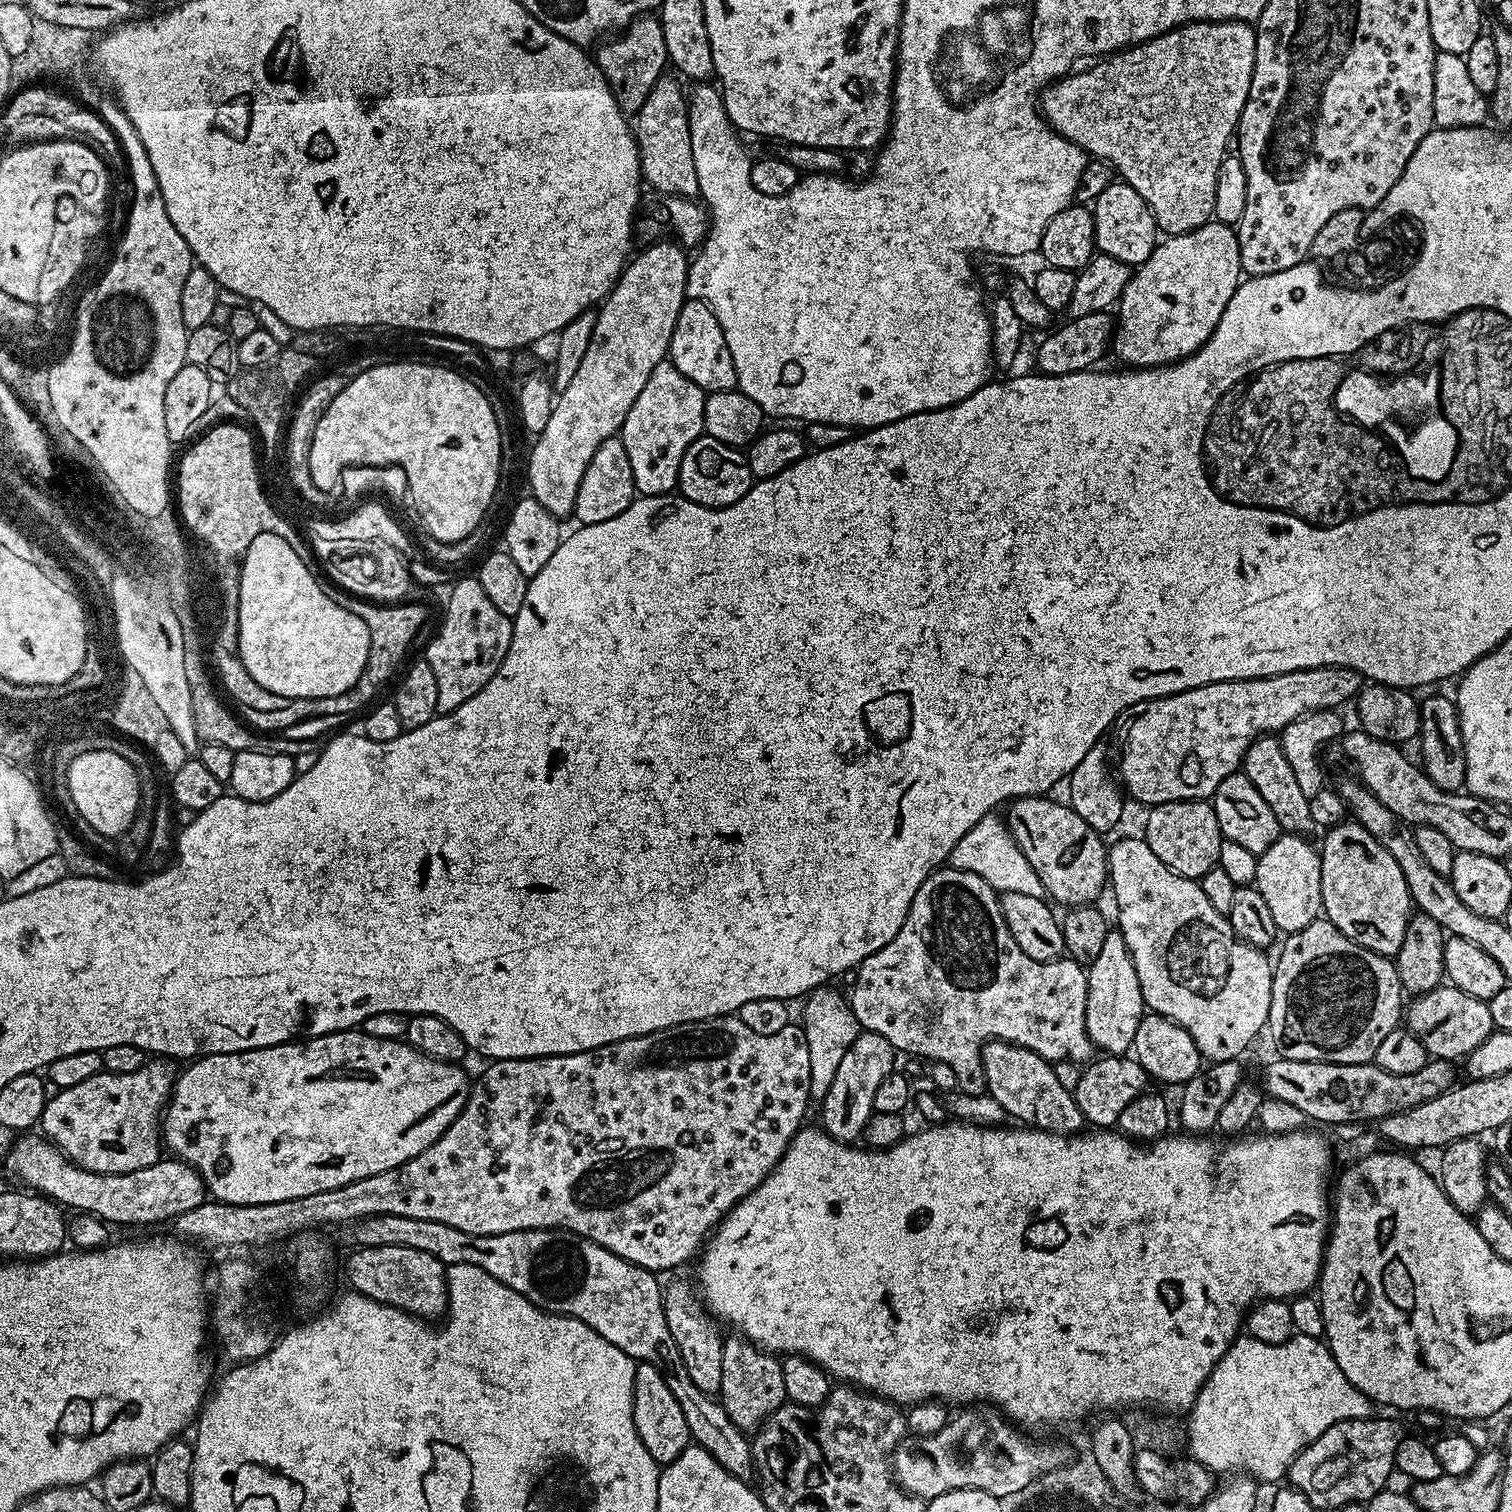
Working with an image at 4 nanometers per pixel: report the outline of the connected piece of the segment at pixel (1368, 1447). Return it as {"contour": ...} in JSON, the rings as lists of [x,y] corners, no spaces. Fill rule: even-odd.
{"contour":[[[1343,1420],[1330,1430],[1326,1430],[1314,1442],[1307,1444],[1294,1458],[1294,1462],[1288,1467],[1287,1483],[1293,1488],[1302,1490],[1306,1498],[1318,1510],[1333,1508],[1339,1510],[1347,1504],[1367,1502],[1389,1487],[1388,1479],[1394,1476],[1396,1467],[1396,1455],[1398,1454],[1398,1442],[1402,1442],[1406,1435],[1406,1429],[1396,1420]]]}

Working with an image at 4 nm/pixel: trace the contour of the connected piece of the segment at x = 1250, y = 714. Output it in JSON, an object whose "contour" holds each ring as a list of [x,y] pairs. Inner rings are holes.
{"contour":[[[1302,668],[1258,679],[1219,680],[1173,696],[1159,696],[1157,700],[1133,704],[1118,724],[1120,733],[1116,740],[1120,743],[1120,753],[1116,760],[1120,763],[1119,783],[1129,797],[1132,795],[1138,803],[1147,806],[1175,800],[1208,800],[1215,796],[1220,783],[1243,765],[1252,739],[1281,731],[1287,724],[1309,712],[1339,707],[1338,704],[1348,697],[1355,697],[1363,684],[1364,677],[1352,668]]]}

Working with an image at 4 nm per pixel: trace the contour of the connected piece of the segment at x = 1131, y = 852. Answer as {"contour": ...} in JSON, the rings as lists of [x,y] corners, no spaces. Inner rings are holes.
{"contour":[[[1136,836],[1111,841],[1108,849],[1108,878],[1118,898],[1118,931],[1134,962],[1145,1005],[1155,1015],[1169,1016],[1173,1022],[1181,1024],[1190,1038],[1194,1038],[1205,1061],[1243,1057],[1248,1042],[1266,1028],[1272,1001],[1273,965],[1264,957],[1265,953],[1261,949],[1237,936],[1227,915],[1210,906],[1210,898],[1206,898],[1197,881],[1170,870],[1160,861],[1158,854],[1150,850],[1148,841]]]}

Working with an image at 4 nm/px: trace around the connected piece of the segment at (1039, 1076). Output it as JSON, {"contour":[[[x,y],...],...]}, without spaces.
{"contour":[[[990,1040],[984,1045],[982,1055],[986,1092],[1001,1103],[1012,1120],[1016,1119],[1013,1121],[1024,1126],[1060,1132],[1063,1136],[1079,1133],[1085,1127],[1084,1112],[1080,1109],[1077,1097],[1058,1082],[1053,1065],[1042,1059],[1034,1050],[1024,1048],[1021,1044],[1012,1044],[1009,1040]]]}

